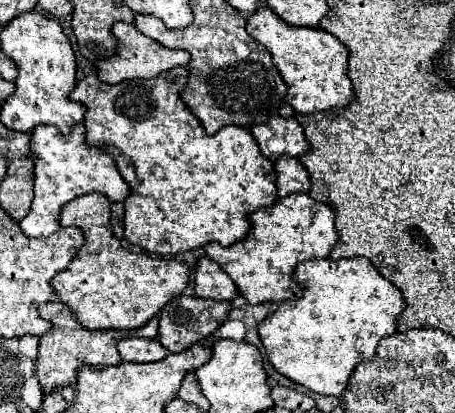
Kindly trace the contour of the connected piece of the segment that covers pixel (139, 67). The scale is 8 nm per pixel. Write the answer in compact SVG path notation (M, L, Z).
M116 22L112 26L112 32L120 40L120 52L114 58L110 58L110 60L96 62L96 66L98 66L98 78L102 82L106 82L106 84L116 84L116 82L132 80L132 78L154 78L160 72L166 72L166 70L170 70L174 66L186 66L186 64L190 64L190 54L186 50L170 50L170 48L158 44L156 40L144 36L142 32L138 32L134 24Z

